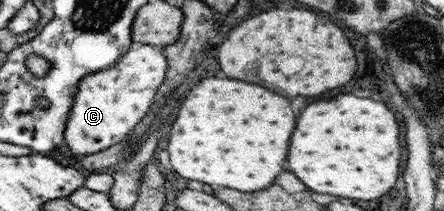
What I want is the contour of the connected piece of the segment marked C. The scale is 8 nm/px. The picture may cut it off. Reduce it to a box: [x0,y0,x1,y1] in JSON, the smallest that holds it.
[65,44,167,156]

